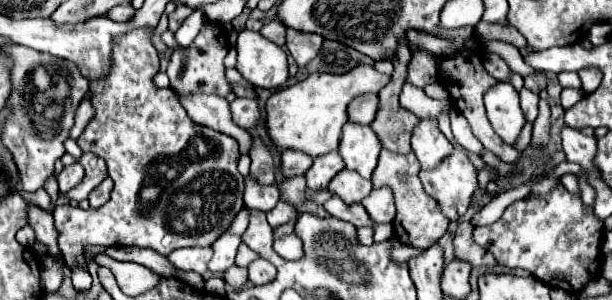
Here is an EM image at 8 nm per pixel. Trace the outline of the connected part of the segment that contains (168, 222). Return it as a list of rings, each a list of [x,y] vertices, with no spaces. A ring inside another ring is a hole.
[[[140,27],[116,37],[108,75],[90,83],[96,115],[80,135],[78,143],[84,151],[92,151],[106,161],[108,173],[114,181],[114,191],[110,201],[98,209],[80,211],[80,207],[72,205],[58,205],[54,209],[58,247],[69,268],[79,265],[87,270],[84,247],[88,245],[112,247],[118,243],[122,247],[154,249],[160,255],[170,255],[178,247],[210,247],[230,227],[236,213],[244,207],[244,177],[236,169],[240,157],[236,139],[194,123],[172,89],[154,89],[152,77],[158,73],[160,63],[158,51],[152,45],[152,35],[154,27]],[[148,185],[160,187],[160,193],[152,201],[142,201],[142,189]]]

